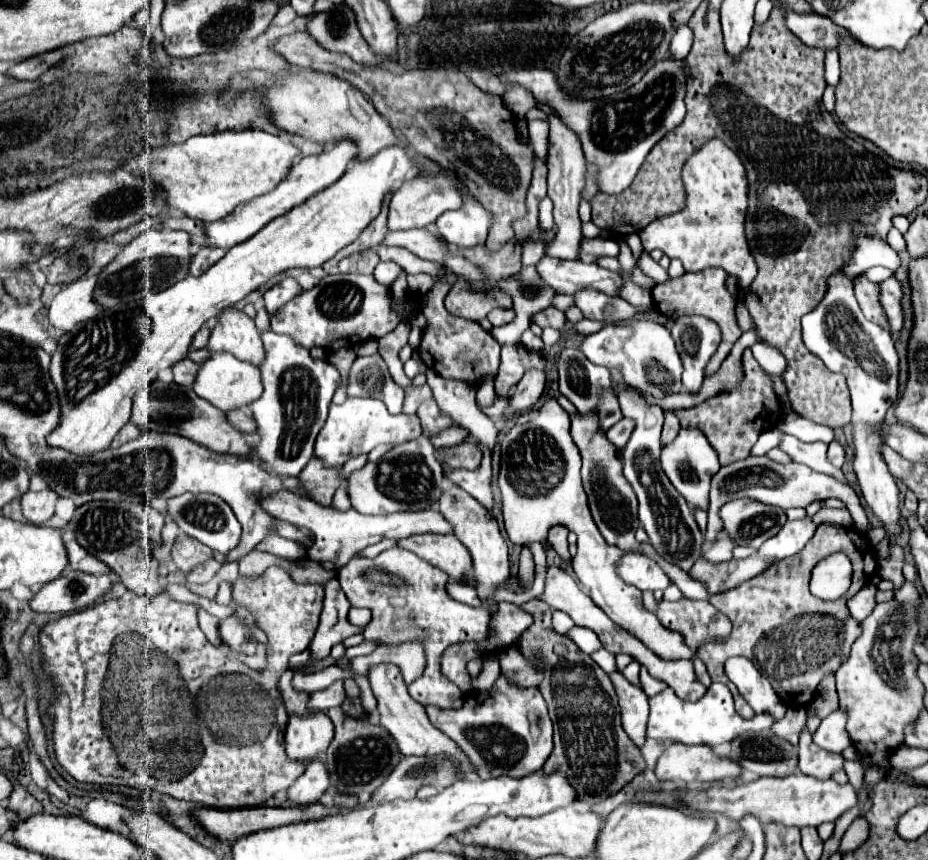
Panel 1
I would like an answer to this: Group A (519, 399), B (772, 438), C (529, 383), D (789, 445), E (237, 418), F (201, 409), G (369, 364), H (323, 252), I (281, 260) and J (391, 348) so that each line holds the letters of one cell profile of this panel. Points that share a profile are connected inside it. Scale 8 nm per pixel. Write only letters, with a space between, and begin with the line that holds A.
A C
B
D
E
F
G
H I
J

